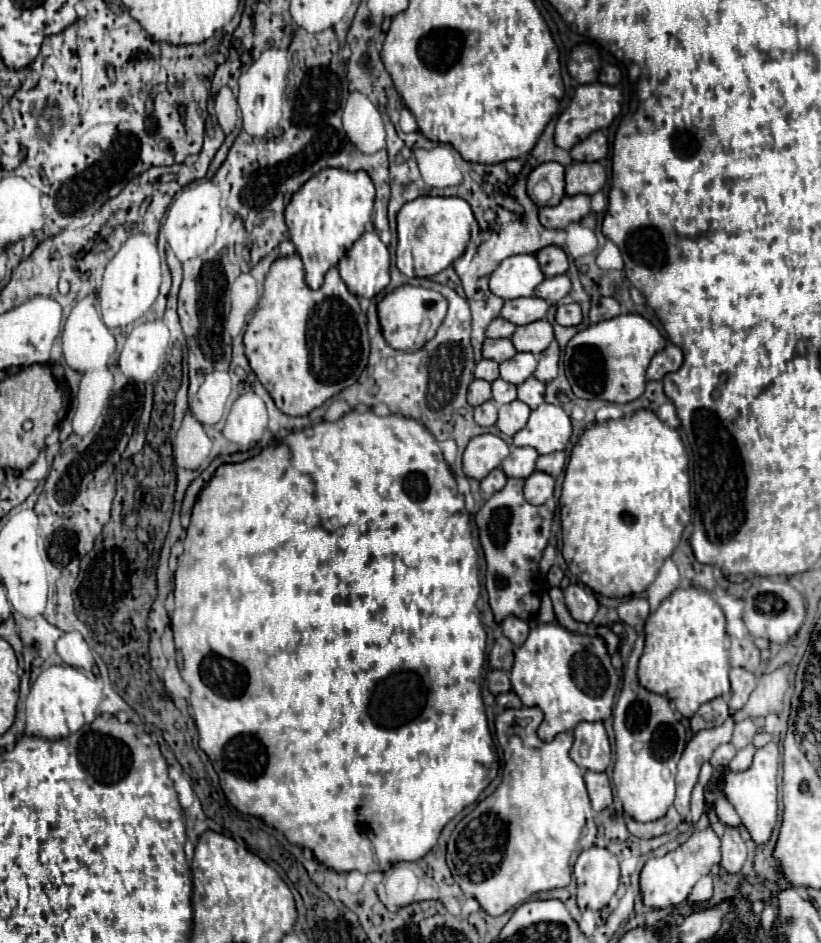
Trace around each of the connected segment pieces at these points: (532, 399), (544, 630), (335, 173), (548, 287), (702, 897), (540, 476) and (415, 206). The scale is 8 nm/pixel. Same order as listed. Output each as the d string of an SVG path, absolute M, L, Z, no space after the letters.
M529 378L525 380L523 384L517 386L517 398L521 402L525 402L531 410L535 410L539 404L543 404L543 398L545 398L545 384L535 380L535 378Z
M557 622L549 624L539 624L535 626L527 640L515 648L515 664L511 670L511 684L513 692L521 698L523 706L539 706L545 714L541 726L539 726L539 738L549 742L553 740L559 732L569 732L573 730L581 720L587 722L601 722L611 716L613 710L613 700L619 684L619 674L611 664L607 644L601 636L577 636L563 628Z
M325 168L309 178L285 208L285 224L289 228L295 252L305 266L305 284L317 290L329 268L337 266L341 256L365 232L367 222L373 218L375 186L367 172L347 172L339 168Z
M567 274L561 276L553 276L553 278L545 278L537 288L535 288L535 296L547 300L549 304L557 304L561 298L565 298L571 290L571 282L567 278Z
M715 865L713 868L711 868L711 871L707 876L703 877L701 880L699 880L699 882L696 883L688 897L688 901L691 904L694 902L708 901L713 896L713 879L719 874L719 872L719 865Z
M533 472L527 480L525 480L525 500L529 500L529 504L537 506L537 504L543 504L547 498L553 496L553 486L555 486L555 480L545 474L545 472Z
M419 196L397 214L397 268L407 276L433 276L465 252L473 224L471 206L463 198Z

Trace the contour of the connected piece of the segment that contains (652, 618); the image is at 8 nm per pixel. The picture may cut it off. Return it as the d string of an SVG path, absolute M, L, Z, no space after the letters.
M695 586L677 588L645 620L645 648L643 648L643 654L639 660L639 670L637 670L641 686L649 692L655 692L655 694L661 694L661 696L667 696L669 700L673 700L677 710L685 718L691 718L701 704L713 700L715 696L727 694L729 692L727 674L729 674L731 666L729 666L729 656L727 656L729 638L725 632L725 624L727 624L725 614L709 592L699 590Z

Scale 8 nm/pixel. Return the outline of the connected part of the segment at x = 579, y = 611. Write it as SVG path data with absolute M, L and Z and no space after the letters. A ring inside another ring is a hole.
M569 584L563 590L563 598L565 598L565 606L571 612L571 616L579 622L591 622L599 604L597 598L591 590L585 590L579 584Z

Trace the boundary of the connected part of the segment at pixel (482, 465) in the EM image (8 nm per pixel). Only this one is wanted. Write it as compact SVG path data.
M495 434L475 436L463 452L463 472L467 478L483 480L509 456L509 446Z

